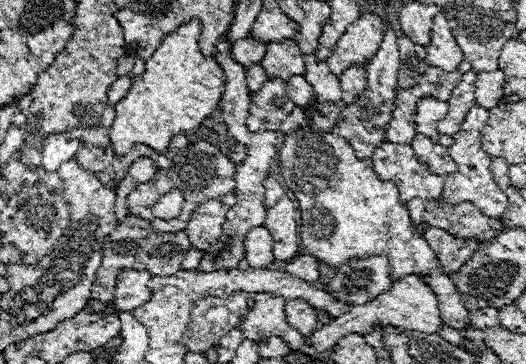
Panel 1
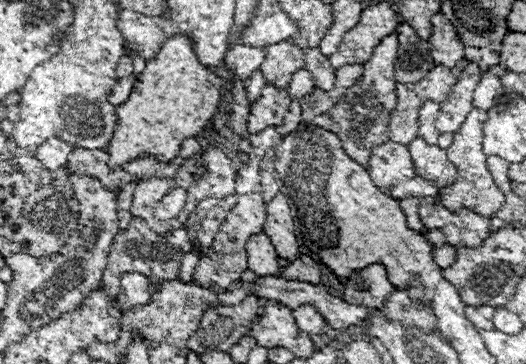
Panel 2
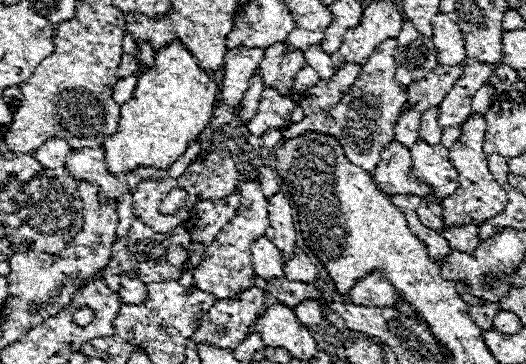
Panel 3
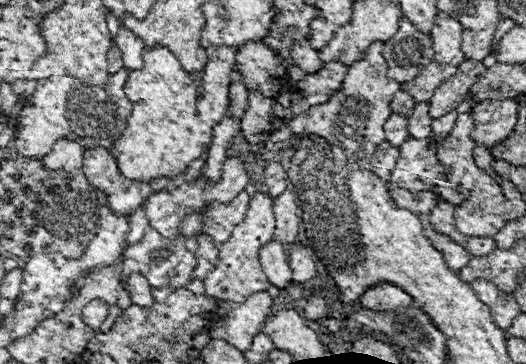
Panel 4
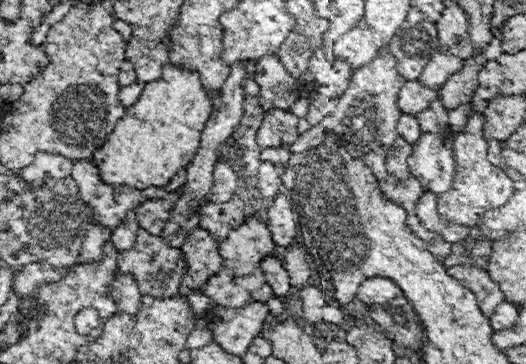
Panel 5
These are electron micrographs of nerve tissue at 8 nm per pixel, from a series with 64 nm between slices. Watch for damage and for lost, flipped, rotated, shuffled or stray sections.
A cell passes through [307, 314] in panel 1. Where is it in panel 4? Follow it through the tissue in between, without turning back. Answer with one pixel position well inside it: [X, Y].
[316, 308]

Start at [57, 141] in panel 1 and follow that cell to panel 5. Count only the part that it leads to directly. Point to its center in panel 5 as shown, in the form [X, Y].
[46, 165]

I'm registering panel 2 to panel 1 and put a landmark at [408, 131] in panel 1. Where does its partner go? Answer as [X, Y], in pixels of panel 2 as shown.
[403, 129]

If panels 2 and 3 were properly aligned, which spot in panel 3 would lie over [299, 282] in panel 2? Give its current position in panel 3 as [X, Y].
[299, 282]

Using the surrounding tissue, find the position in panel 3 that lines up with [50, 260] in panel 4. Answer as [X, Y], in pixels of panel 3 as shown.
[36, 259]

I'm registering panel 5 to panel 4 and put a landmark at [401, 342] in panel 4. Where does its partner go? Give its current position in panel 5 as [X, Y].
[390, 331]

